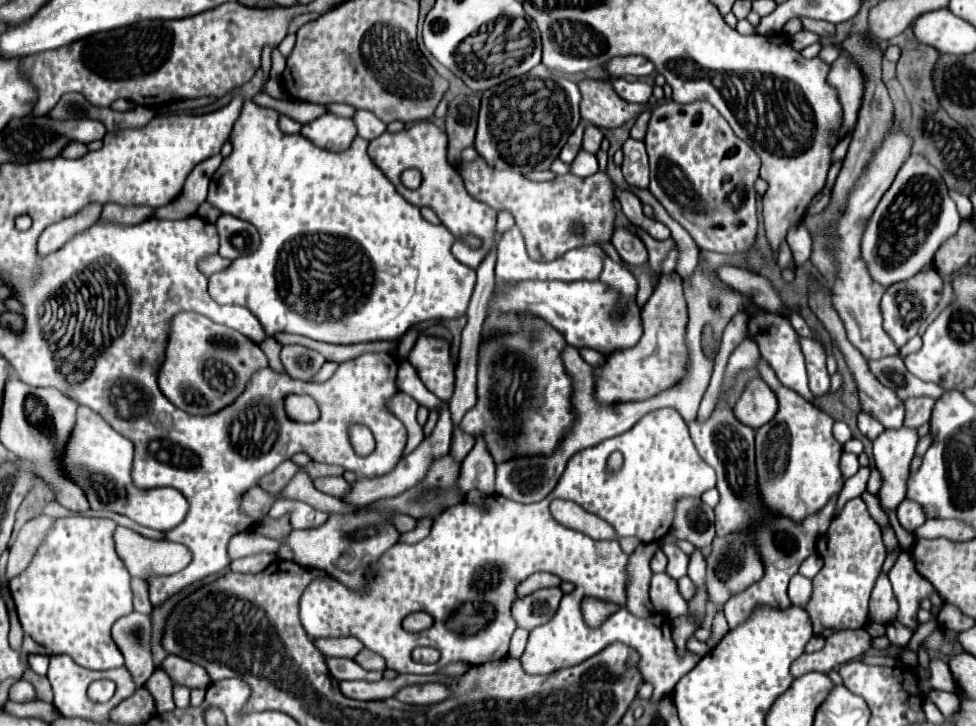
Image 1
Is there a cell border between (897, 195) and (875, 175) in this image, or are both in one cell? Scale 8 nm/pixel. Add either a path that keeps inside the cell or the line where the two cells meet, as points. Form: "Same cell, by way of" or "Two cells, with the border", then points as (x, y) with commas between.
Two cells, with the border (867, 221), (875, 212), (879, 201), (882, 200), (887, 189), (891, 188), (895, 175), (897, 175), (903, 163), (910, 157), (910, 154)

